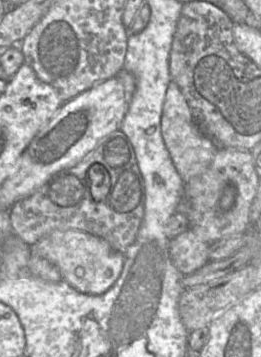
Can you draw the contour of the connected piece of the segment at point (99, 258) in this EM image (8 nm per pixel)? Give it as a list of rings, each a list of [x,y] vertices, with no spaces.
[[[74,229],[54,230],[31,245],[32,255],[38,255],[52,263],[60,272],[62,280],[80,293],[102,295],[118,280],[125,262],[125,255],[115,250],[106,240],[87,232]]]

